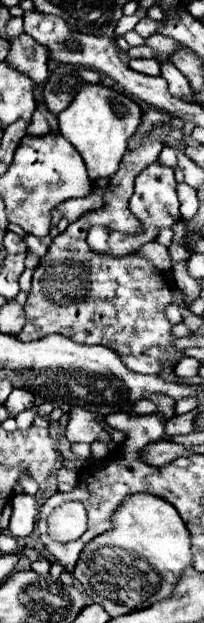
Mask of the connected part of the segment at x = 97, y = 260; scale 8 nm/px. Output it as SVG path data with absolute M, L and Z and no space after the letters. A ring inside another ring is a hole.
M154 128L140 138L138 148L126 150L118 172L110 178L108 190L104 192L104 206L84 214L52 240L34 272L32 290L24 306L26 326L16 336L18 340L32 342L50 334L62 334L78 344L100 344L114 350L130 370L142 374L160 374L162 362L178 362L184 358L180 350L172 348L172 324L164 316L164 308L172 296L162 272L142 256L102 256L86 242L86 234L94 225L116 228L126 234L138 234L142 230L140 220L128 208L128 200L134 192L134 178L158 158L166 134L162 128Z

